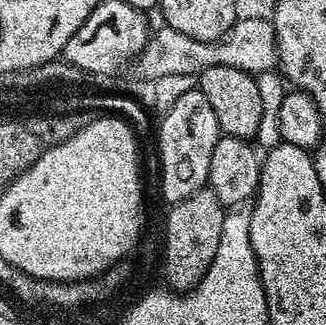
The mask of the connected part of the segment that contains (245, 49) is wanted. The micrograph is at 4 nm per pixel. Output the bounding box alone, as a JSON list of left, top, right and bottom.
[135,16,277,80]

